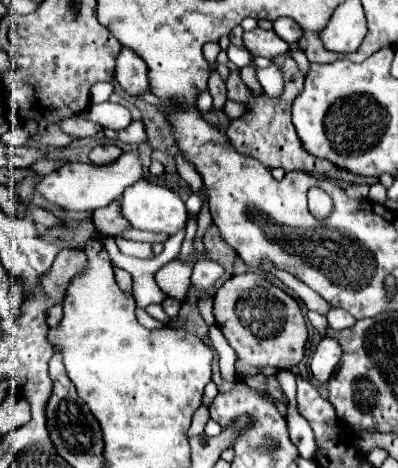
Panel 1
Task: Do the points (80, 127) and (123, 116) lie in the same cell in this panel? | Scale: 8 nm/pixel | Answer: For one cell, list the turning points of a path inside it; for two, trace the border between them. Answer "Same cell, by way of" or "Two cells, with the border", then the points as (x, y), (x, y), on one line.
Two cells, with the border (82, 115), (83, 118), (86, 118), (91, 122), (96, 122), (97, 124), (100, 124), (101, 126), (103, 126), (104, 129)

